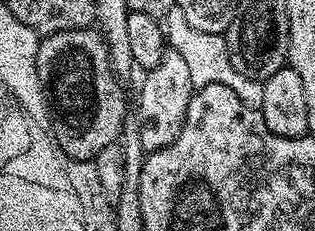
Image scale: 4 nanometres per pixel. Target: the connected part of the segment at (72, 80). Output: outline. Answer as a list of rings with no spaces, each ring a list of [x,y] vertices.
[[[97,28],[45,34],[38,43],[36,67],[49,101],[48,116],[52,123],[52,131],[56,135],[56,143],[60,143],[60,147],[72,160],[93,161],[100,155],[100,151],[104,151],[104,147],[115,144],[121,138],[127,124],[126,97],[118,90],[118,81],[114,78],[117,77],[115,70],[110,67],[110,52],[106,46],[106,38]]]

